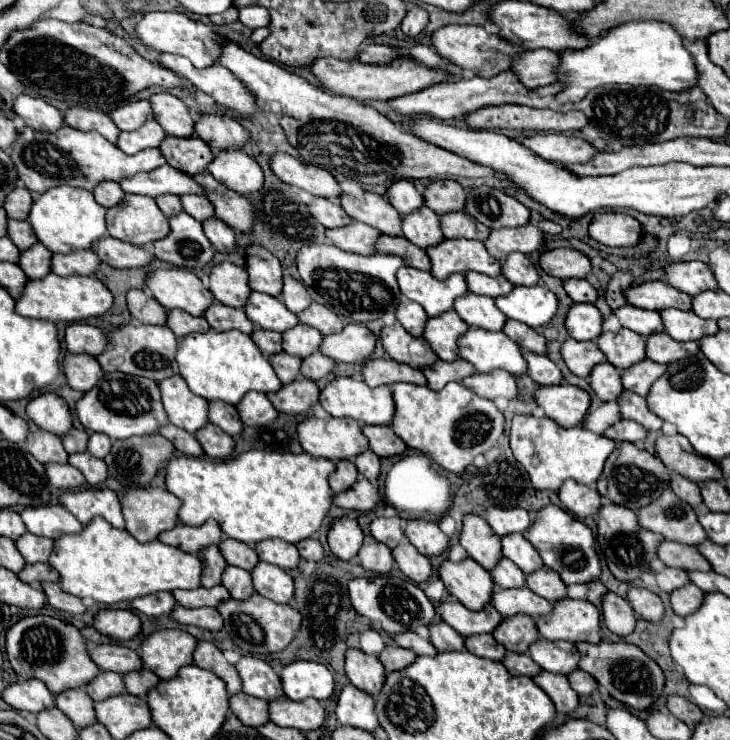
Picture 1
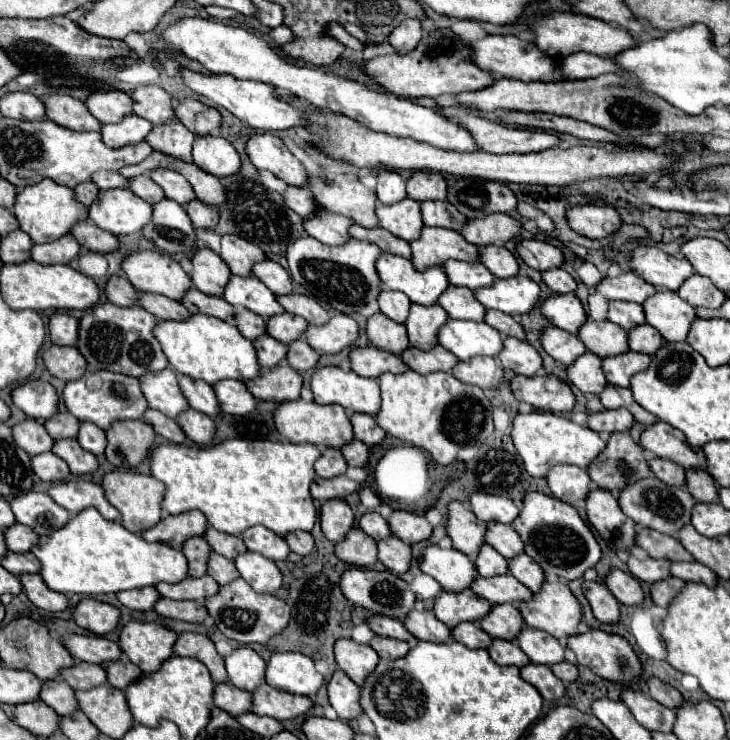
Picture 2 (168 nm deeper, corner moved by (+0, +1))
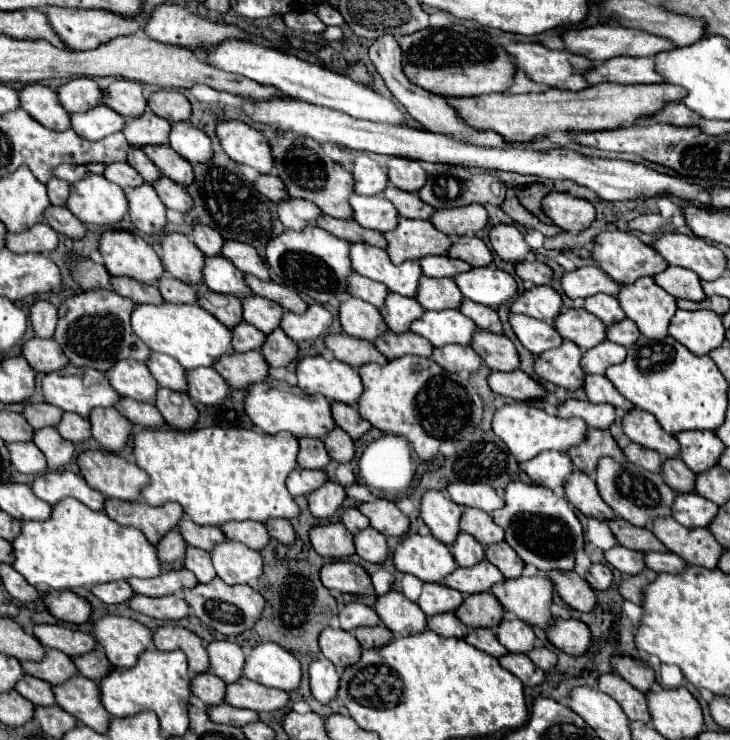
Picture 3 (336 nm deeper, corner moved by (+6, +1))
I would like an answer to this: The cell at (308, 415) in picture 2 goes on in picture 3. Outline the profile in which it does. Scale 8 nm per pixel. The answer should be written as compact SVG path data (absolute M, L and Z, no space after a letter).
M261 382L249 388L249 394L245 398L245 410L251 418L251 422L261 428L267 434L279 434L279 432L291 432L297 438L309 436L309 438L321 438L325 440L327 434L335 428L331 404L325 396L305 396L305 394L293 394L281 386Z

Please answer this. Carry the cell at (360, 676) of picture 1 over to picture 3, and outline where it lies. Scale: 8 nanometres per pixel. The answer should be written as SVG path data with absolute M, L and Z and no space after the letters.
M325 628L321 632L321 652L327 660L331 660L337 670L345 670L359 662L361 658L361 644L357 642L353 632Z

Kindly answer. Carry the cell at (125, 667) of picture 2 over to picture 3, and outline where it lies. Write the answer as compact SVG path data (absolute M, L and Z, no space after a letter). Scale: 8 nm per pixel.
M99 648L89 654L83 654L79 658L73 658L73 662L81 670L83 676L87 676L95 682L105 678L109 672L113 672L113 664L109 662L109 658L105 658L105 652L101 652Z

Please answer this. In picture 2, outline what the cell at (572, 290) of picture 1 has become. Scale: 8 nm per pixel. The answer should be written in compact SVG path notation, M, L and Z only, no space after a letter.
M551 268L551 270L545 270L541 274L543 282L553 290L553 292L559 292L559 294L565 294L565 292L575 292L577 288L577 282L571 278L569 272L565 272L563 268Z

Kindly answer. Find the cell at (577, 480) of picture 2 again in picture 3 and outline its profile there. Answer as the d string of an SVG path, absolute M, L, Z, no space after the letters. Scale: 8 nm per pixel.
M553 450L545 454L537 454L537 458L523 462L519 468L527 472L535 484L547 486L551 490L563 486L567 476L573 474L573 462L569 462L569 456Z

